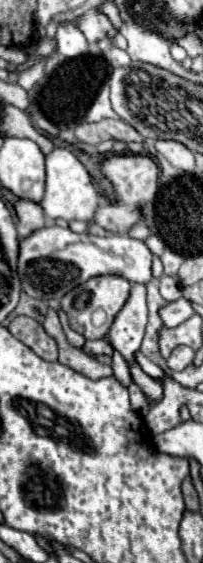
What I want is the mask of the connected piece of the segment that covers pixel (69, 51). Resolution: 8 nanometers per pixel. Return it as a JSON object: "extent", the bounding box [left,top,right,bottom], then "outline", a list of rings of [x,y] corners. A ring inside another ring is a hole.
{"extent":[55,21,89,59],"outline":[[[63,21],[61,27],[57,27],[55,37],[57,37],[57,51],[67,59],[75,59],[89,53],[89,43],[85,35],[71,21]]]}

